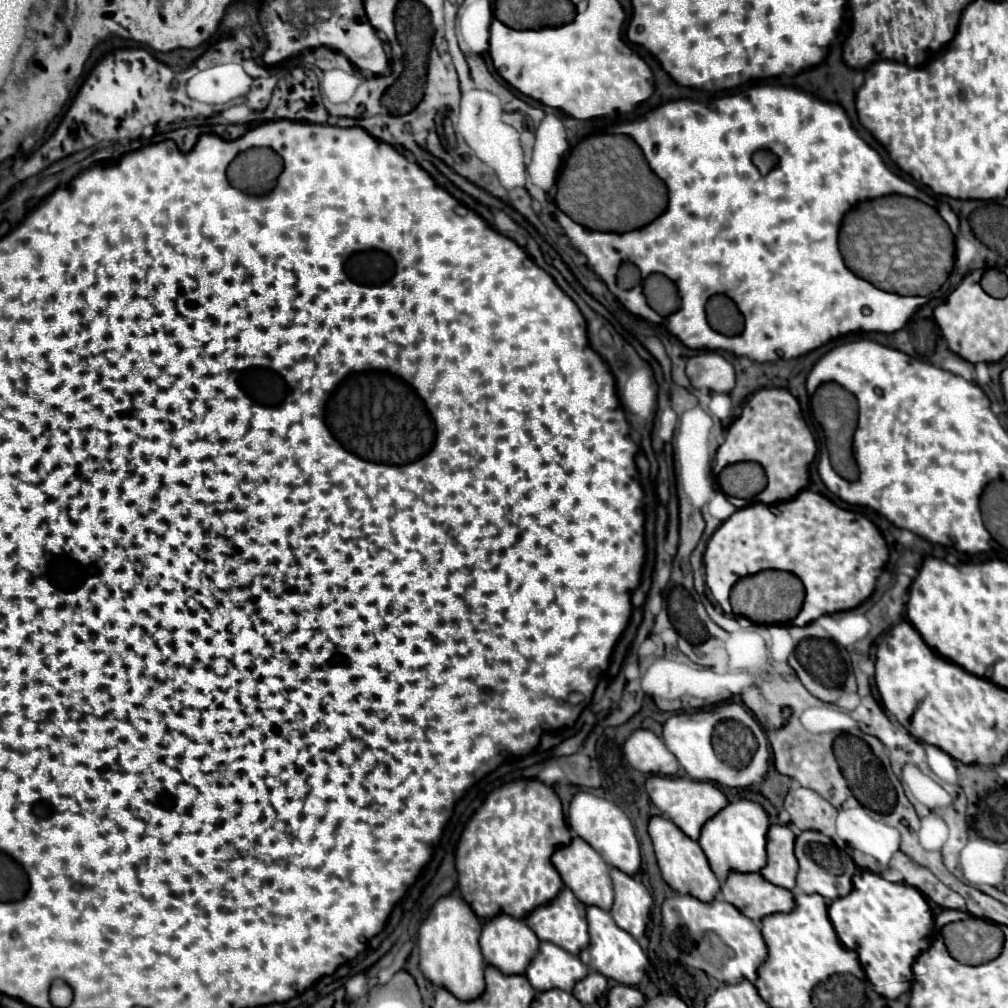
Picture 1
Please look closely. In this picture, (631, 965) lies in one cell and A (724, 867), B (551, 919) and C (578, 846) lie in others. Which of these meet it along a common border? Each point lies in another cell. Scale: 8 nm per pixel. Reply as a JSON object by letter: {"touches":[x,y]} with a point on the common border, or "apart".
{"A":"apart","B":{"touches":[587,931]},"C":{"touches":[598,907]}}

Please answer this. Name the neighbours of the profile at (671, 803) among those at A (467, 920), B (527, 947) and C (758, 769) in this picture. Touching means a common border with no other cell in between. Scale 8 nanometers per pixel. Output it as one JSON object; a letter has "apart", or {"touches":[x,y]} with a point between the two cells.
{"A":"apart","B":"apart","C":{"touches":[707,781]}}

